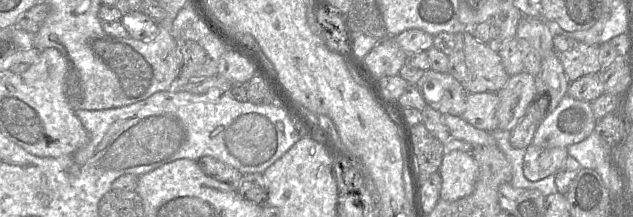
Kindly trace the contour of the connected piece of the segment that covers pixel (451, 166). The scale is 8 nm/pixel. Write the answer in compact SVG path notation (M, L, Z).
M454 150L443 155L438 172L442 178L440 199L456 201L474 191L479 167L471 153Z

